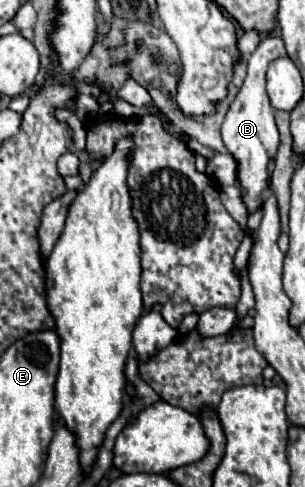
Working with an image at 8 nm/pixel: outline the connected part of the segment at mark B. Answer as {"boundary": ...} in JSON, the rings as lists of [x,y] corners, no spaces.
{"boundary":[[[273,34],[265,36],[259,42],[257,50],[249,56],[245,82],[243,82],[239,94],[235,96],[233,104],[229,106],[229,112],[227,112],[223,128],[221,128],[221,136],[223,136],[227,150],[239,162],[237,178],[239,178],[239,186],[243,190],[243,198],[245,198],[249,212],[255,212],[259,208],[259,204],[263,202],[261,194],[269,184],[269,176],[273,172],[273,158],[275,158],[277,146],[279,146],[279,132],[277,132],[277,126],[273,120],[273,110],[269,104],[269,96],[265,96],[267,66],[271,64],[271,60],[275,60],[279,56],[287,56],[287,52],[283,48],[283,40]]]}

